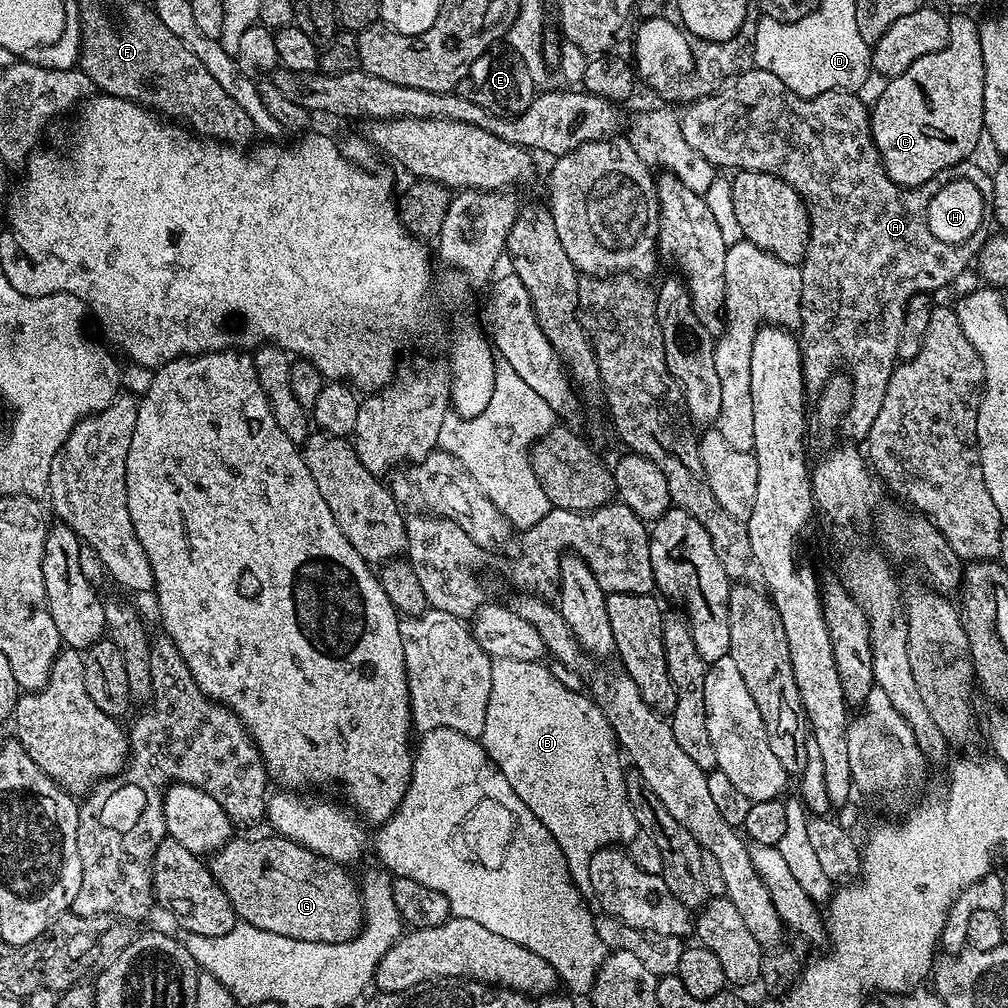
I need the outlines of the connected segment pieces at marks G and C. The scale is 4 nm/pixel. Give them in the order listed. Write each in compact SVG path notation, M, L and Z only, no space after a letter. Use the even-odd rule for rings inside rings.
M271 835L266 837L265 840L239 840L239 838L233 838L227 844L221 846L219 850L211 853L210 869L212 876L218 882L218 886L222 886L226 898L230 898L230 906L236 911L237 917L250 926L270 930L270 934L282 934L282 938L294 938L302 942L330 942L331 944L337 944L355 938L364 926L364 905L362 903L361 889L358 887L357 881L356 884L352 881L352 876L348 873L349 869L343 864L337 864L335 860L327 860L326 857L311 852L310 849L304 848L298 842L288 840L282 835Z
M958 10L948 16L949 35L950 38L942 51L936 52L934 55L927 55L918 58L910 64L906 71L898 76L891 77L886 84L881 96L875 99L870 110L869 120L871 122L872 137L875 140L876 149L880 151L883 158L883 167L887 170L888 177L904 187L916 187L924 184L930 178L943 175L945 172L951 171L955 165L967 161L973 157L974 150L977 148L980 138L984 136L984 106L985 106L985 63L982 59L982 44L980 27L977 20L970 18L965 11Z

